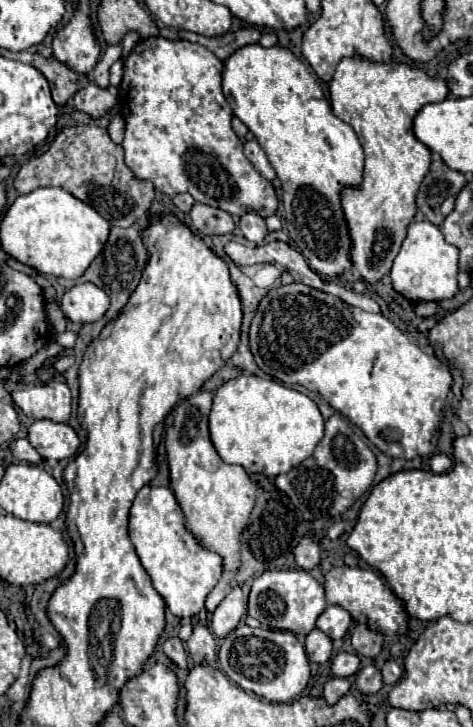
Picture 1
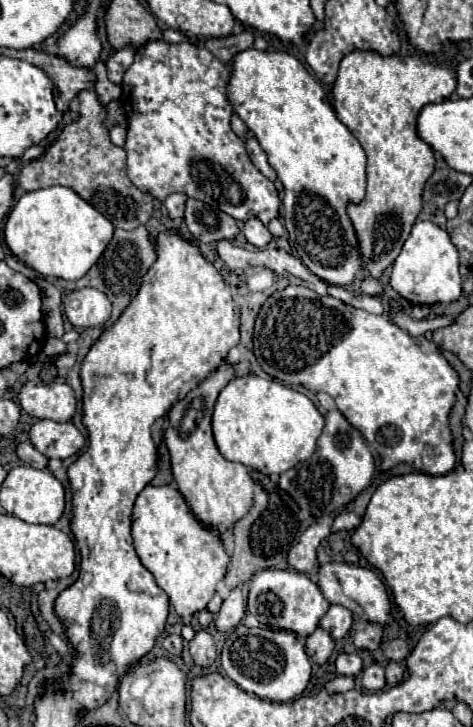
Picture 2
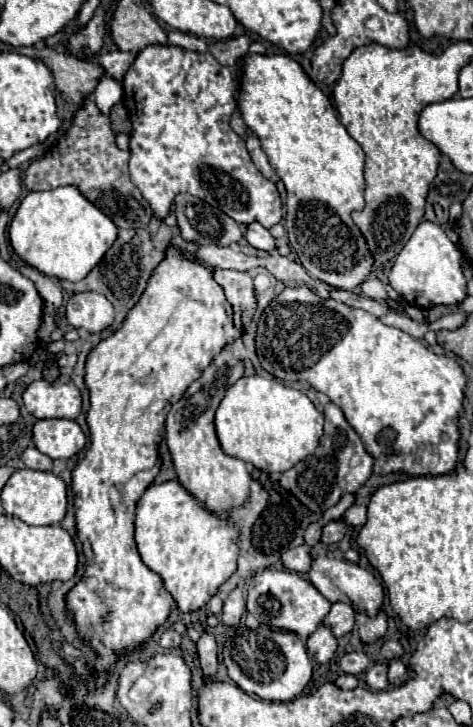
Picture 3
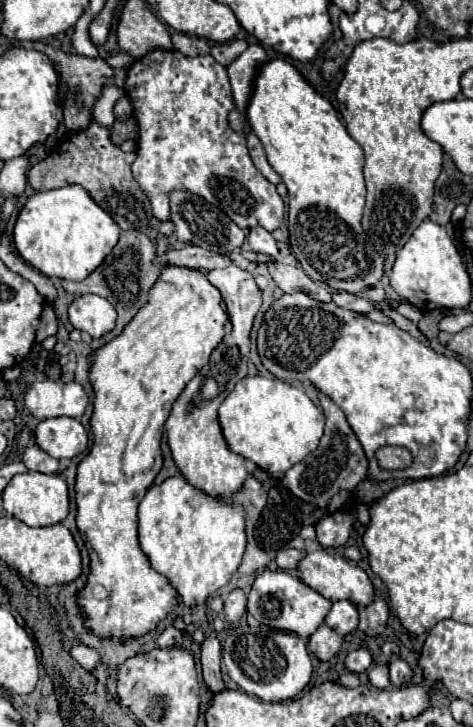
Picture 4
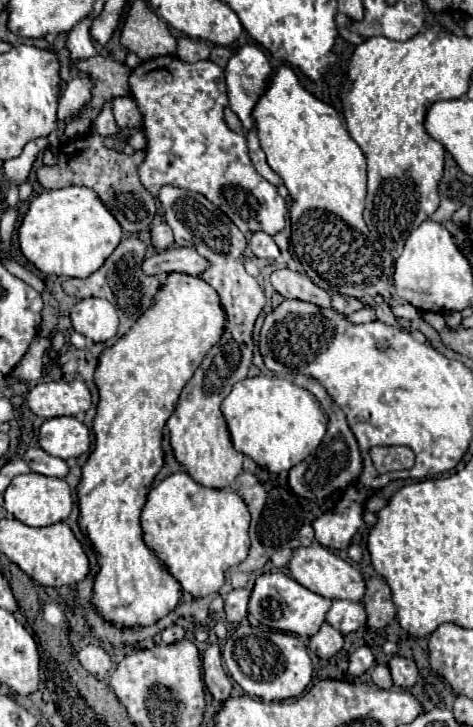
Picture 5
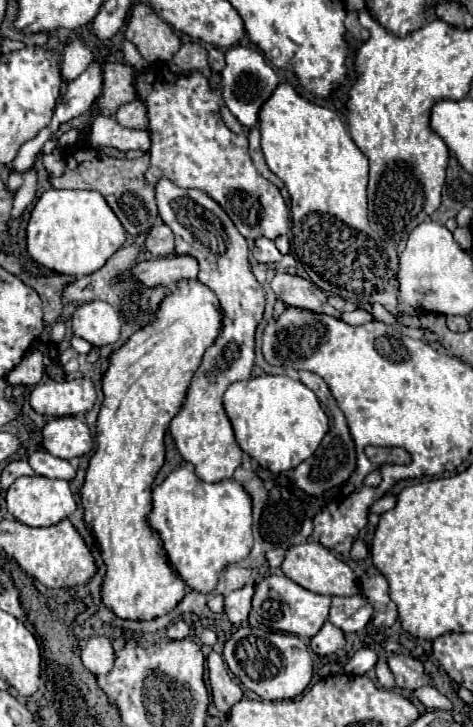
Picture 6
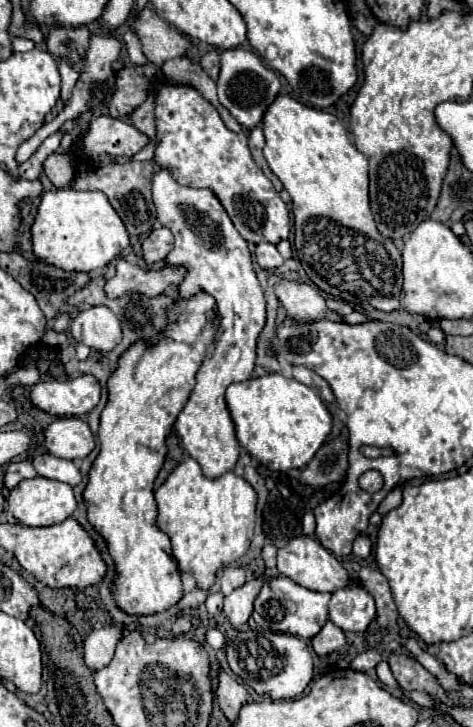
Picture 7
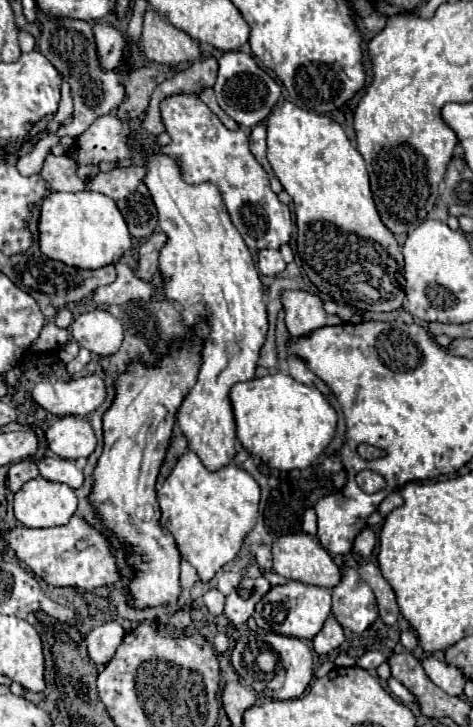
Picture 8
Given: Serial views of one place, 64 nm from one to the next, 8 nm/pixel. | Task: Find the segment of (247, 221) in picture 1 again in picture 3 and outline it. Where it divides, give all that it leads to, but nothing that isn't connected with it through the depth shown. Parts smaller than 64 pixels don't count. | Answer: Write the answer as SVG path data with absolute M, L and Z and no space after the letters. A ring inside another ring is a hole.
M256 222L248 224L244 238L248 240L250 246L254 246L258 250L264 250L264 252L274 252L276 250L276 244L274 244L272 234L262 224L256 224Z

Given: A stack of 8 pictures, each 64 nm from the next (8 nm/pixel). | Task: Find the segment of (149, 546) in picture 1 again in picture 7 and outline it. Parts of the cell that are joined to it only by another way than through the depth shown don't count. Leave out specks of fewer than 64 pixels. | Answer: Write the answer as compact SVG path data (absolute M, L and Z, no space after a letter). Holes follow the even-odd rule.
M190 456L180 462L156 490L156 522L160 530L170 536L180 570L194 570L200 588L208 590L216 572L248 550L254 534L256 500L256 490L246 478L236 476L234 472L226 472L220 478L206 478L200 464Z

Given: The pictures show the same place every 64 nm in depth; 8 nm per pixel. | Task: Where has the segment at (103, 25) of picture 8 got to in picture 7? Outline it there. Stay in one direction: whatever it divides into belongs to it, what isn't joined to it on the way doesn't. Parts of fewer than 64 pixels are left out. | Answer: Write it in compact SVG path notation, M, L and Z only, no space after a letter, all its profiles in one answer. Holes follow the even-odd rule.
M100 32L100 34L94 34L94 36L90 38L90 50L88 50L86 68L84 68L84 74L80 76L76 88L74 88L74 92L72 92L70 104L68 104L64 110L60 110L56 118L52 118L48 124L44 124L32 138L28 138L28 140L18 148L18 152L16 152L16 162L18 162L18 164L24 162L24 160L28 160L28 158L36 152L36 148L44 142L44 138L48 138L52 132L60 130L66 120L72 120L72 118L76 118L80 112L84 112L84 108L86 108L86 104L88 104L88 98L90 98L90 88L92 88L94 84L102 84L102 82L106 82L106 80L112 78L112 74L114 74L114 62L116 62L118 56L120 56L120 48L122 48L122 42L120 42L112 32L106 32L106 34Z

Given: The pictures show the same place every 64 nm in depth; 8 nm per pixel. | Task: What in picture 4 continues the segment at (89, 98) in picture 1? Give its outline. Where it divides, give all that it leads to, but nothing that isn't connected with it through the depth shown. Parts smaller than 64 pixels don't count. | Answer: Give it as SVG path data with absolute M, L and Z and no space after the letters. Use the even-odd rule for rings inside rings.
M96 122L82 132L72 134L42 162L28 170L28 182L34 190L54 190L70 184L78 184L90 192L90 196L116 220L122 230L146 230L152 220L152 204L132 176L132 162L136 152L122 152L108 138L108 128L100 128Z

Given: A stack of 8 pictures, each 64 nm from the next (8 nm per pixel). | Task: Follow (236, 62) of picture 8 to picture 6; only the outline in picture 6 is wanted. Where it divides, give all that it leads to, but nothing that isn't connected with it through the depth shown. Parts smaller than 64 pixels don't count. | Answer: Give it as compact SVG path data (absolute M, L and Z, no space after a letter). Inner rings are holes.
M234 46L234 48L226 50L226 68L222 70L220 90L222 90L224 104L240 120L242 126L252 128L258 124L260 108L274 94L278 84L280 84L280 78L272 70L272 66L268 64L268 60L264 58L262 52L258 52L254 48L244 48L244 46Z

